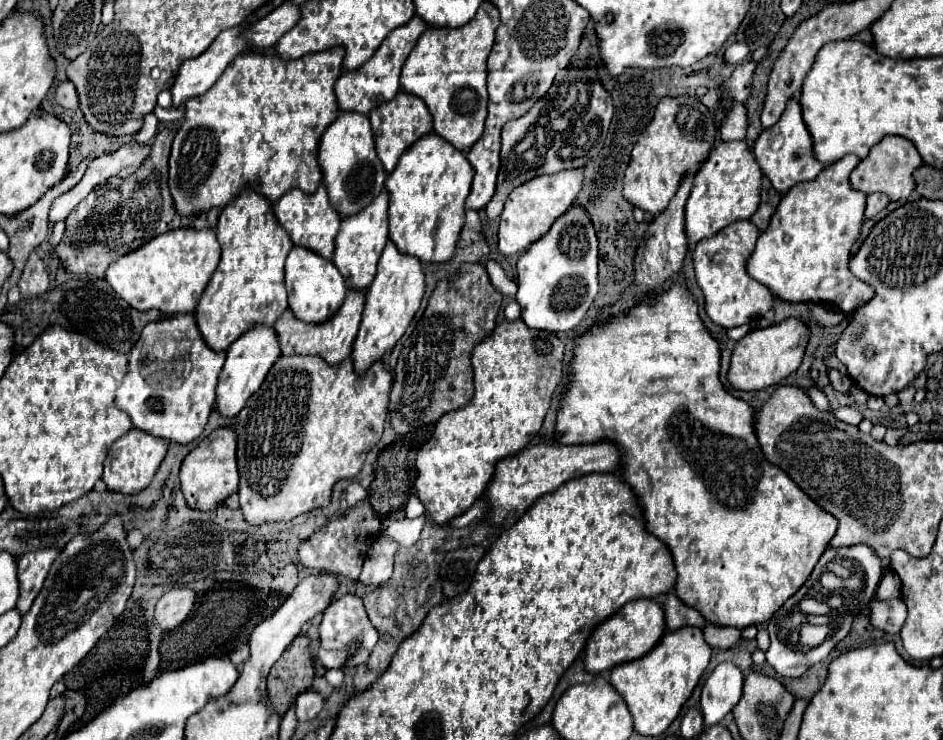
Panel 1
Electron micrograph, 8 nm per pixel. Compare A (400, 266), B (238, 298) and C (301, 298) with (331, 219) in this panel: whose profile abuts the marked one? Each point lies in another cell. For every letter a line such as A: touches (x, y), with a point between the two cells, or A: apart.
A: apart
B: touches (281, 226)
C: touches (313, 251)

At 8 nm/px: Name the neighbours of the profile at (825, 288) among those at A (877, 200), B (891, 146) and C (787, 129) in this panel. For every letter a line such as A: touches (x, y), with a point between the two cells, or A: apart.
A: touches (865, 206)
B: touches (850, 181)
C: touches (804, 181)

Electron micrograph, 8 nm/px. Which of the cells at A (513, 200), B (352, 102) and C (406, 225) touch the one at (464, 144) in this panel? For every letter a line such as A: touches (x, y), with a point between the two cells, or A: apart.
A: apart
B: touches (408, 55)
C: touches (448, 142)

